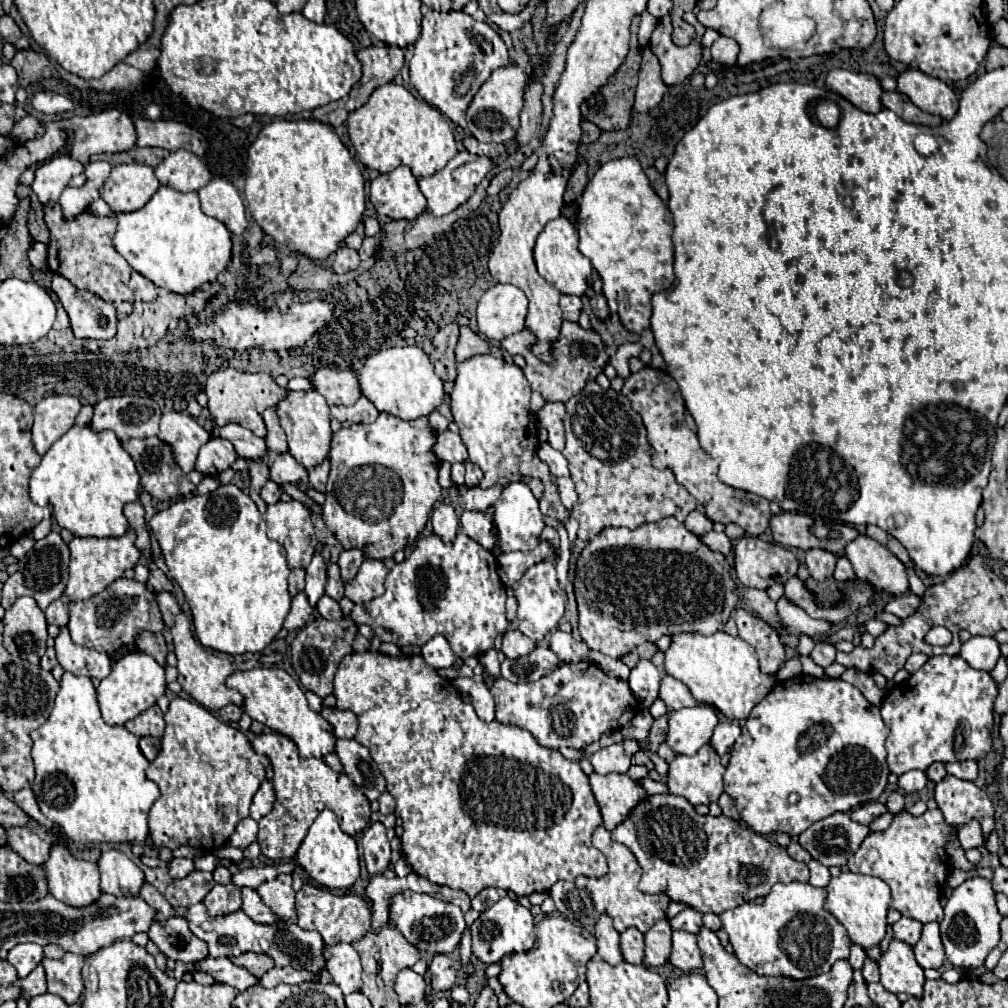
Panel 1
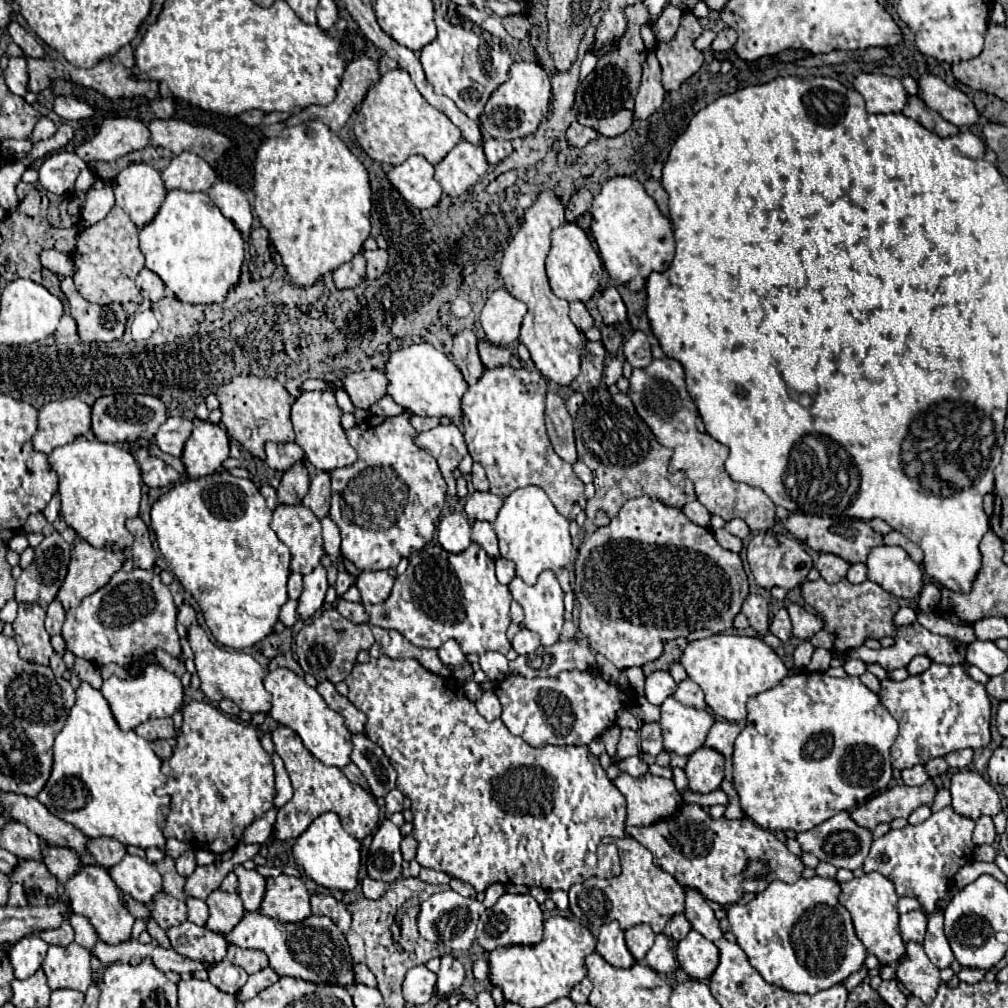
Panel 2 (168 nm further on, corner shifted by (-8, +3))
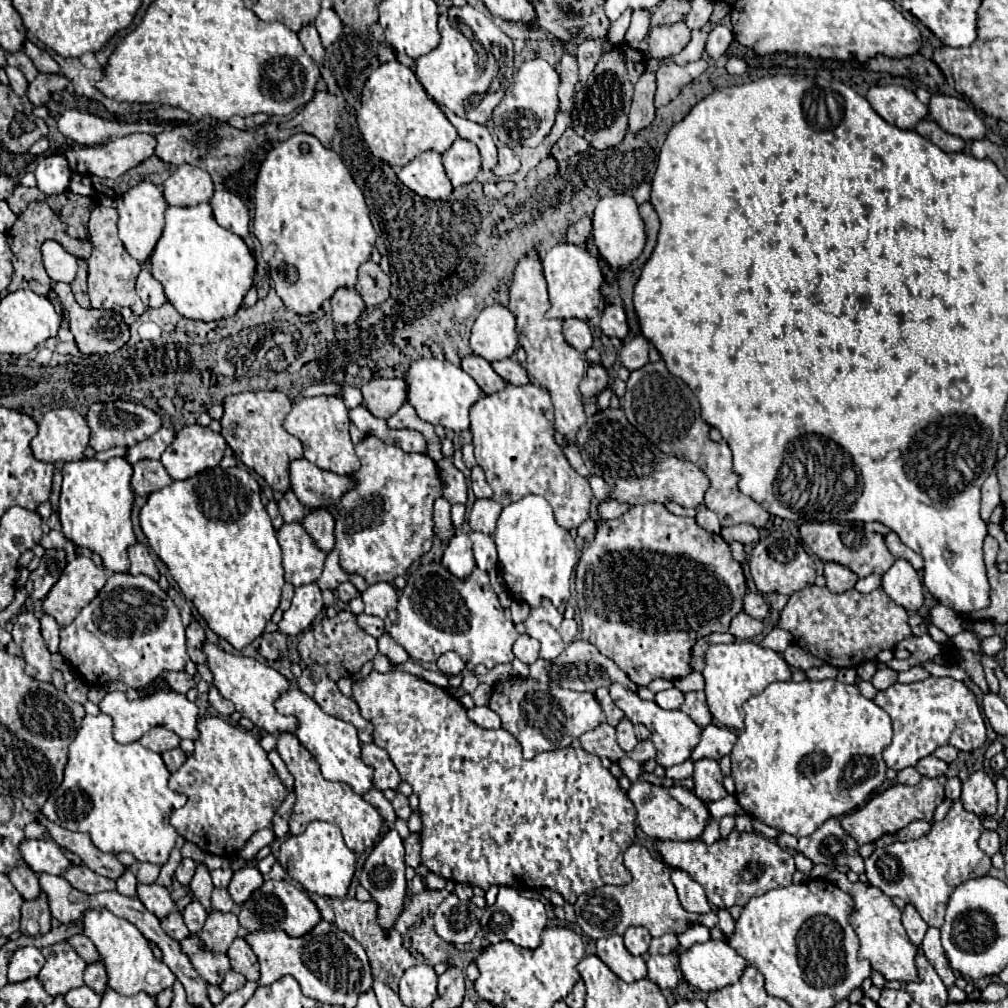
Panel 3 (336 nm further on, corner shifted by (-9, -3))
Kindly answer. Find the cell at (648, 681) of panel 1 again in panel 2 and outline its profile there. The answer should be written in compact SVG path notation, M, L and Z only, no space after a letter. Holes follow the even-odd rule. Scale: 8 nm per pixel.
M655 671L651 677L647 677L645 683L645 697L649 699L649 703L653 705L661 705L667 697L671 697L677 691L677 683L673 681L673 677L669 673L661 673Z

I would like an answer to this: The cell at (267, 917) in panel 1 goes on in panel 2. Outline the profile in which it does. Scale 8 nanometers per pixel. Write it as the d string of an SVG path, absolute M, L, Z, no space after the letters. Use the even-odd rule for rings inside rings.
M241 865L235 869L235 875L239 879L239 891L237 893L239 893L241 901L243 901L245 911L249 911L249 913L257 911L259 905L261 905L261 899L265 895L265 879L263 879L263 875L259 875L255 869L247 871Z

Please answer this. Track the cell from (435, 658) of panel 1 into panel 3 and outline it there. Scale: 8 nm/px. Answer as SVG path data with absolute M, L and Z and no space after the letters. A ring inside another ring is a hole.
M448 651L448 653L444 653L440 659L438 659L438 669L444 673L444 675L460 675L464 669L466 669L466 665L464 665L464 661L460 659L460 655L458 653L454 653L454 651Z

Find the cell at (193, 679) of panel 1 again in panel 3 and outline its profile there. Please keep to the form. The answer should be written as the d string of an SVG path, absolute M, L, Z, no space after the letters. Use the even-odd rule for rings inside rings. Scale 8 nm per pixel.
M204 643L202 651L206 653L208 661L208 669L212 671L212 687L216 687L220 691L222 697L230 699L236 705L236 711L242 717L248 717L256 727L268 731L268 733L282 733L282 731L294 731L298 727L298 721L294 717L286 717L280 715L274 709L274 699L278 699L278 695L282 691L286 691L290 687L288 679L282 677L276 669L258 663L252 657L242 657L242 655L230 655L226 651L220 651L216 645L212 643Z

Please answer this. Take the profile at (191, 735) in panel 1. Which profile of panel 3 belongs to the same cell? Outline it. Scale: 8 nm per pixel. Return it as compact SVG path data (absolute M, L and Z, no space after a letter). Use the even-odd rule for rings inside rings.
M200 717L198 731L200 737L194 741L196 743L194 753L186 759L186 763L176 773L170 775L170 787L188 797L186 805L172 815L170 823L180 837L198 845L204 853L230 857L246 845L252 833L272 825L272 817L280 807L280 803L286 799L288 791L280 783L272 763L266 757L266 751L260 747L258 738L251 731L230 725L222 717Z

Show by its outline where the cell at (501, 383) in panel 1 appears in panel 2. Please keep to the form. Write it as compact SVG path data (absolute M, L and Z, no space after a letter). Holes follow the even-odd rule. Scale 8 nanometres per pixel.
M511 367L487 369L477 385L469 387L463 395L461 409L465 443L473 461L483 465L495 495L505 499L519 487L537 485L549 495L555 509L567 521L575 521L585 509L585 485L575 475L571 463L565 465L565 461L553 451L543 419L545 393L547 379L539 371Z

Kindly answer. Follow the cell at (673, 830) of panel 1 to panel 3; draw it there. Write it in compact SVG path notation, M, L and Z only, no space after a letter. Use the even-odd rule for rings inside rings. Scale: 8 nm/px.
M734 829L726 839L718 839L714 845L706 845L702 839L686 843L658 839L654 843L654 851L668 867L682 869L698 881L704 887L710 905L718 909L730 909L732 905L744 907L756 895L778 887L790 887L796 871L792 855L786 849L780 849L776 841L764 839L758 831L742 833Z

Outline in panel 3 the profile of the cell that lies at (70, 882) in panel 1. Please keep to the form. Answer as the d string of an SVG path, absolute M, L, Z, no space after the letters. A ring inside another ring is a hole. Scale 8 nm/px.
M88 909L82 917L82 933L98 947L98 953L104 959L108 971L108 987L122 993L134 995L146 991L148 995L158 995L162 989L172 987L176 975L152 955L146 937L126 919L116 917L108 909Z

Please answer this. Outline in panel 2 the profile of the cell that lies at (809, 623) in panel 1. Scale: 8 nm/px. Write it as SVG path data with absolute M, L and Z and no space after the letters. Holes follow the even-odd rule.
M779 609L779 611L775 613L771 625L769 625L769 631L771 631L773 635L777 635L781 641L789 641L789 639L791 639L791 629L793 629L793 627L791 627L791 619L789 619L787 609Z

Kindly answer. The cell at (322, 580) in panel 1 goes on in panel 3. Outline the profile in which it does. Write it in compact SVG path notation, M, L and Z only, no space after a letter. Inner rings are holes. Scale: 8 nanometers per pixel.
M308 583L296 589L292 605L284 611L282 621L278 623L278 631L284 635L298 635L310 627L314 617L324 609L322 591L316 583Z

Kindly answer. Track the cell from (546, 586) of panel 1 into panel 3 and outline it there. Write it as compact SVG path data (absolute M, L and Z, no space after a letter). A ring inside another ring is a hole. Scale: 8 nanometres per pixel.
M542 599L538 607L530 609L526 619L526 633L542 643L540 657L542 659L556 659L564 651L564 641L560 637L560 623L562 613L550 603L550 599Z

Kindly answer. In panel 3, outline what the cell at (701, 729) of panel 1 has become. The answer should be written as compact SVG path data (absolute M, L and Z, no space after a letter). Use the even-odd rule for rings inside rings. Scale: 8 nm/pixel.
M612 683L612 685L610 685L610 697L612 697L612 701L624 711L626 719L630 719L632 723L642 723L642 725L646 725L646 727L650 729L652 741L654 741L656 751L658 751L658 755L656 755L658 765L662 765L662 767L668 769L668 767L672 767L672 765L680 765L680 763L684 763L686 759L690 759L694 747L696 747L698 741L700 741L702 729L700 729L686 713L682 713L680 709L666 711L666 709L658 707L654 701L644 701L644 699L640 699L634 691L622 687L620 683Z

